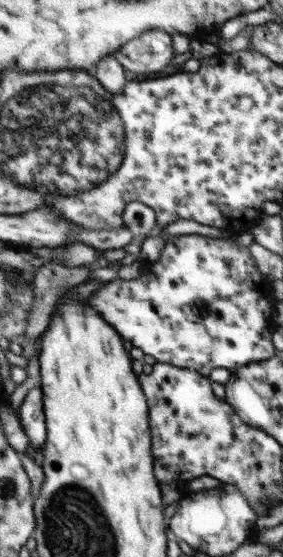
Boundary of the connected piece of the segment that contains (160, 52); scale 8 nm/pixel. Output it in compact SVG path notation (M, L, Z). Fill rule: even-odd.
M160 29L143 32L140 36L125 42L114 54L130 76L164 71L175 56L171 35Z

